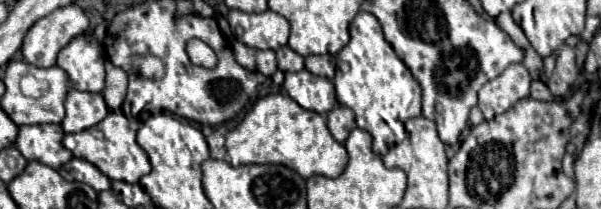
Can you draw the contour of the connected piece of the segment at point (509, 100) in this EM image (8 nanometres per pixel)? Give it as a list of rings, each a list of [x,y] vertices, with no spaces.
[[[523,64],[507,66],[497,78],[489,80],[479,90],[479,108],[485,120],[493,118],[495,114],[507,112],[519,100],[529,98],[531,76]]]

